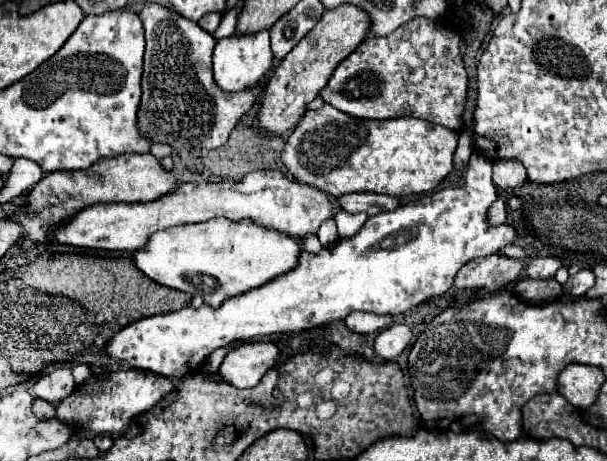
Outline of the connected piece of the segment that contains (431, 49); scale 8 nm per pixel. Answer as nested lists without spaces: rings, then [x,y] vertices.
[[[414,17],[386,37],[368,37],[334,71],[322,89],[326,103],[360,119],[416,117],[460,129],[466,99],[460,35],[442,21]]]

